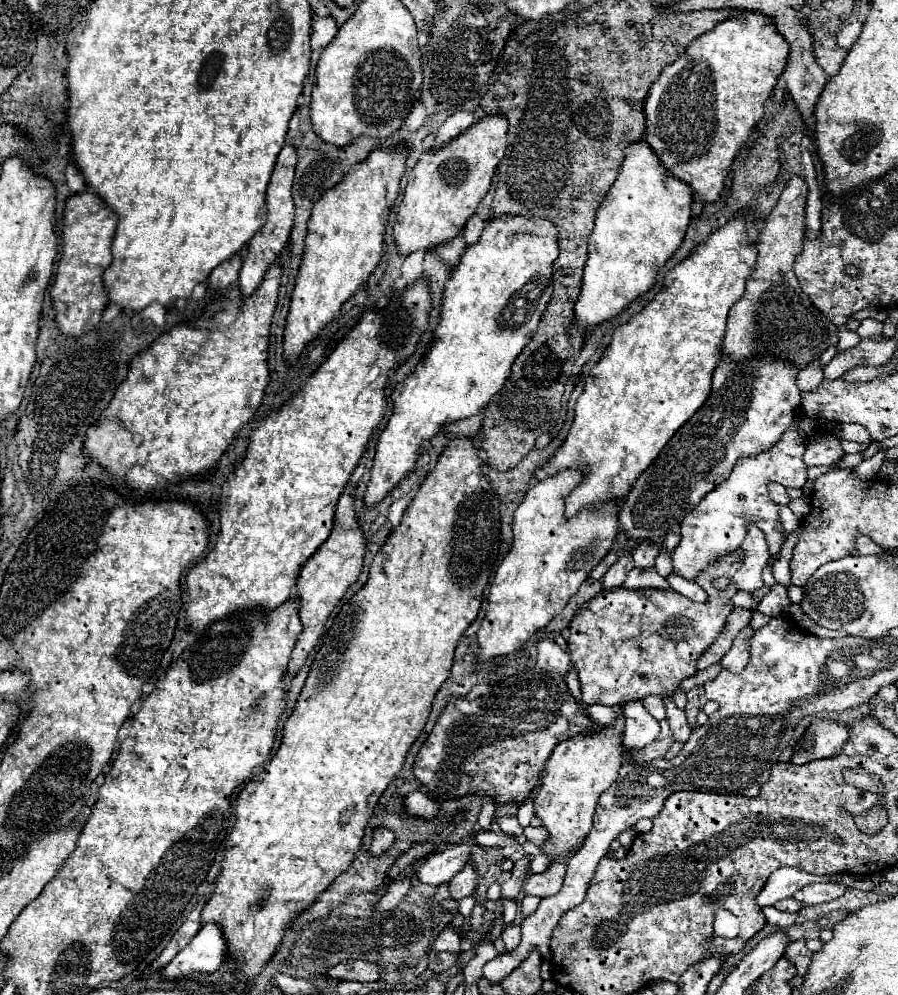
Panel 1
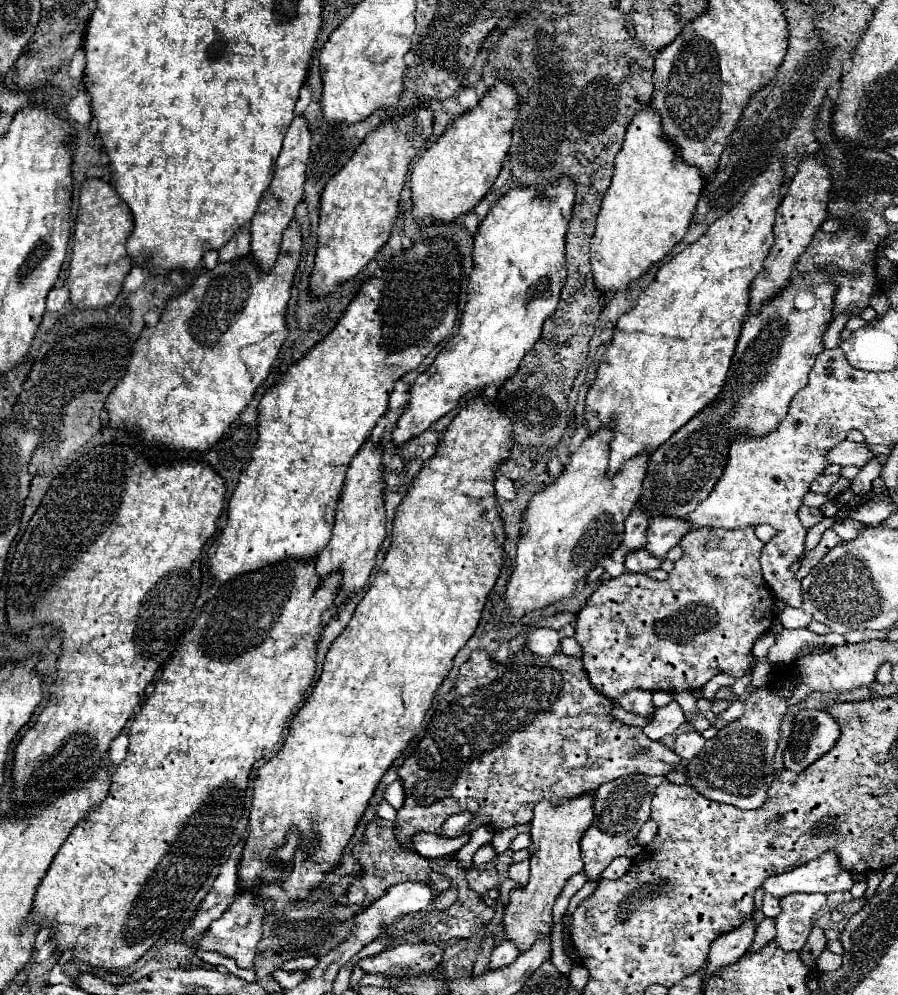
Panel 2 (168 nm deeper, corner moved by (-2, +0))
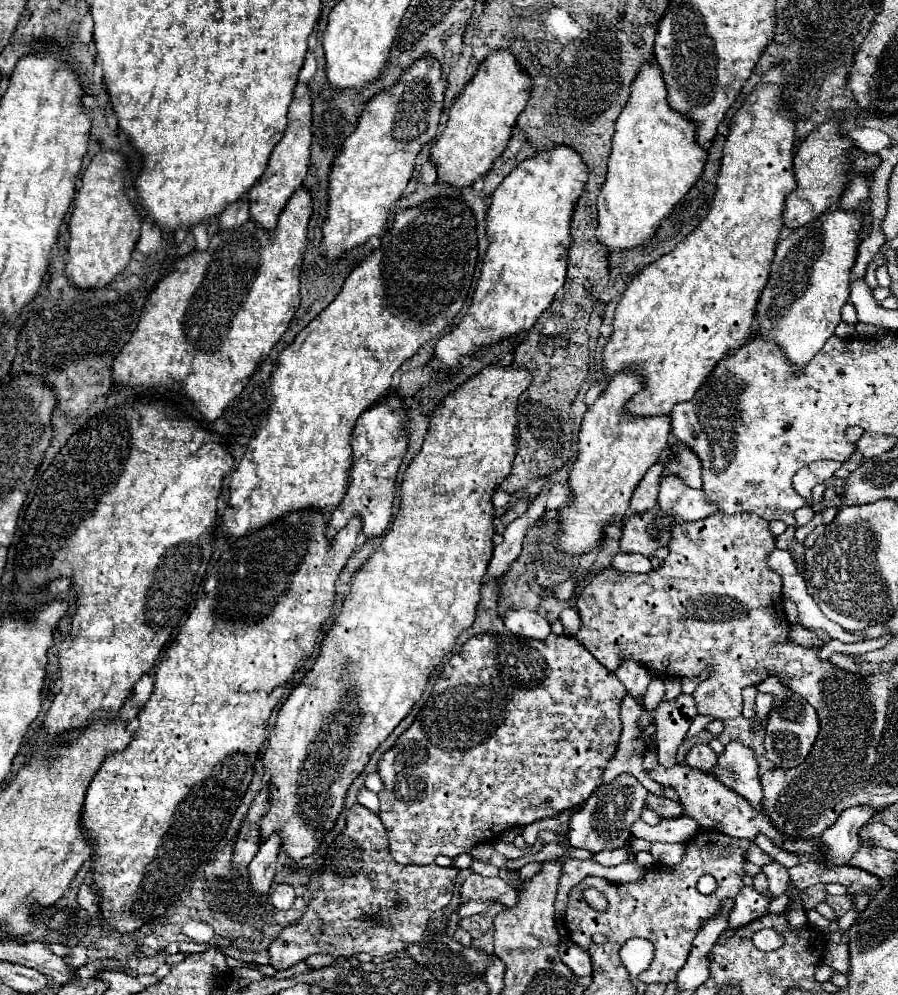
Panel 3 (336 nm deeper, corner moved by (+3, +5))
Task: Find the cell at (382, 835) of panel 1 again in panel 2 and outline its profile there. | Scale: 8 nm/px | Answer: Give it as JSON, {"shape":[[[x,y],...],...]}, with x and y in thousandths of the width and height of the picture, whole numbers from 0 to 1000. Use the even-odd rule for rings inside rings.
{"shape":[[[416,821],[414,825],[408,827],[408,835],[405,835],[403,847],[399,847],[392,853],[392,861],[401,869],[401,877],[388,889],[388,895],[383,897],[381,908],[374,908],[374,910],[392,910],[392,912],[399,912],[399,916],[401,914],[408,914],[419,904],[423,904],[432,895],[432,891],[443,889],[443,887],[450,887],[450,885],[468,885],[472,889],[479,889],[481,887],[479,893],[483,893],[488,897],[490,895],[497,895],[501,891],[501,881],[483,875],[479,871],[477,863],[472,863],[470,859],[465,859],[459,853],[450,853],[441,845],[441,839],[439,839],[437,829],[439,829],[437,825],[430,825],[430,823],[423,823],[423,821]]]}

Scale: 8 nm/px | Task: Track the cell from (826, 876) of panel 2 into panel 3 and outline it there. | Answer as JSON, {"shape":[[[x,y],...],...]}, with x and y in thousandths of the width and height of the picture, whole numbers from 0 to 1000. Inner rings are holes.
{"shape":[[[952,810],[943,812],[932,826],[921,832],[914,840],[914,870],[916,872],[928,872],[928,870],[941,870],[950,858],[957,854],[957,832],[965,828],[965,824],[974,816],[965,810]]]}

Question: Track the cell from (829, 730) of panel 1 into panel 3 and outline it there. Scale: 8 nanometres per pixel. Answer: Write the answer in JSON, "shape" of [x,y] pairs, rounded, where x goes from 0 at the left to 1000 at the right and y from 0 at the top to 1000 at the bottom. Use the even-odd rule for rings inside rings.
{"shape":[[[854,679],[847,687],[843,687],[843,693],[863,697],[863,706],[861,706],[861,712],[856,716],[854,738],[852,738],[854,762],[867,772],[890,770],[899,762],[899,758],[903,756],[903,752],[910,744],[910,738],[912,738],[912,732],[914,732],[908,712],[903,712],[890,697],[874,691],[863,679]]]}

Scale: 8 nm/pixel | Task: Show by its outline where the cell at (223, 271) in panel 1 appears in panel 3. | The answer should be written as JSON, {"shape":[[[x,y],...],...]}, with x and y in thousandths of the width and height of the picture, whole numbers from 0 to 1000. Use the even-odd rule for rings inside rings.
{"shape":[[[264,201],[259,205],[255,205],[248,213],[248,217],[242,219],[242,227],[244,231],[259,231],[266,229],[271,223],[277,221],[277,209],[275,209],[275,201]]]}

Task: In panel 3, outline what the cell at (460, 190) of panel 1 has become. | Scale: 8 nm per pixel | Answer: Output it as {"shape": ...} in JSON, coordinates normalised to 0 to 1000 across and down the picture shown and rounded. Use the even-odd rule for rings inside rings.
{"shape":[[[565,50],[549,52],[531,70],[527,80],[500,109],[500,121],[491,139],[480,147],[480,163],[487,169],[487,183],[502,189],[527,187],[560,155],[573,121],[589,98],[589,78],[580,72],[573,56]]]}

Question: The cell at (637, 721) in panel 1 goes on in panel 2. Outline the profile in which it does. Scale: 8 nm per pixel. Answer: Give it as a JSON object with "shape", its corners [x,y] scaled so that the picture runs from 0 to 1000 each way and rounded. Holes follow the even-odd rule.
{"shape":[[[702,692],[702,694],[697,694],[688,703],[688,709],[693,713],[710,717],[710,719],[722,719],[728,713],[728,709],[726,709],[726,696],[717,694],[717,692]]]}

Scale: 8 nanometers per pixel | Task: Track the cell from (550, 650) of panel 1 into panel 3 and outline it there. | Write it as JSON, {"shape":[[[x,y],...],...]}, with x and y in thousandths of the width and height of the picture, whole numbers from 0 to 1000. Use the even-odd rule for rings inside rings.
{"shape":[[[567,613],[560,627],[573,637],[594,643],[607,643],[614,637],[611,625],[591,613]]]}

